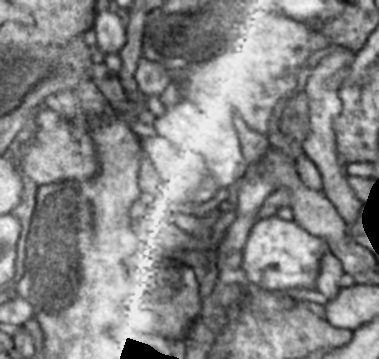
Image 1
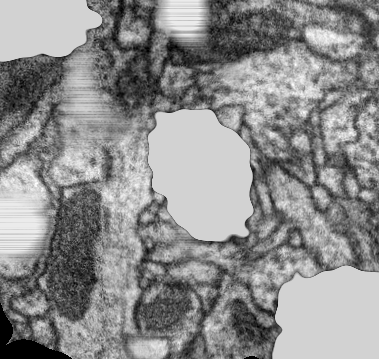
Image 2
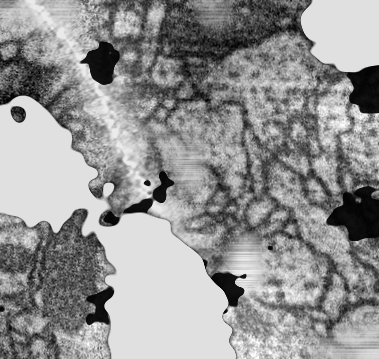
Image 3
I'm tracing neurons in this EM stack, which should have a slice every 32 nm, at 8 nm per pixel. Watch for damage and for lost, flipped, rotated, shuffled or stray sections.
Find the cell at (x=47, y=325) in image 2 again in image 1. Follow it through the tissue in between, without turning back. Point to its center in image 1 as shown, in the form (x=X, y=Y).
(x=24, y=342)

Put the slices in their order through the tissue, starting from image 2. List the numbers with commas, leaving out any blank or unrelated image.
2, 3, 1

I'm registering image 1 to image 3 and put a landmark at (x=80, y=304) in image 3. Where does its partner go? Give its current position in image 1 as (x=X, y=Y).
(x=64, y=292)

